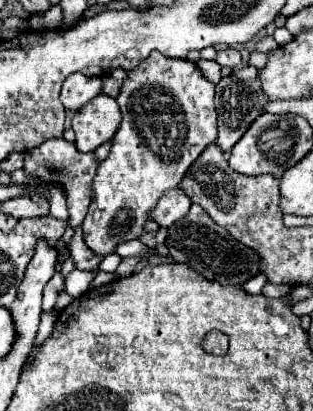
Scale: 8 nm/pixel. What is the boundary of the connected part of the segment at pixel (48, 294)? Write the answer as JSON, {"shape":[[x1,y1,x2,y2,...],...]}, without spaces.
{"shape":[[56,271,54,277,44,287,44,301,42,301,42,309,44,311,52,311,54,309,60,291,64,291,64,275]]}

